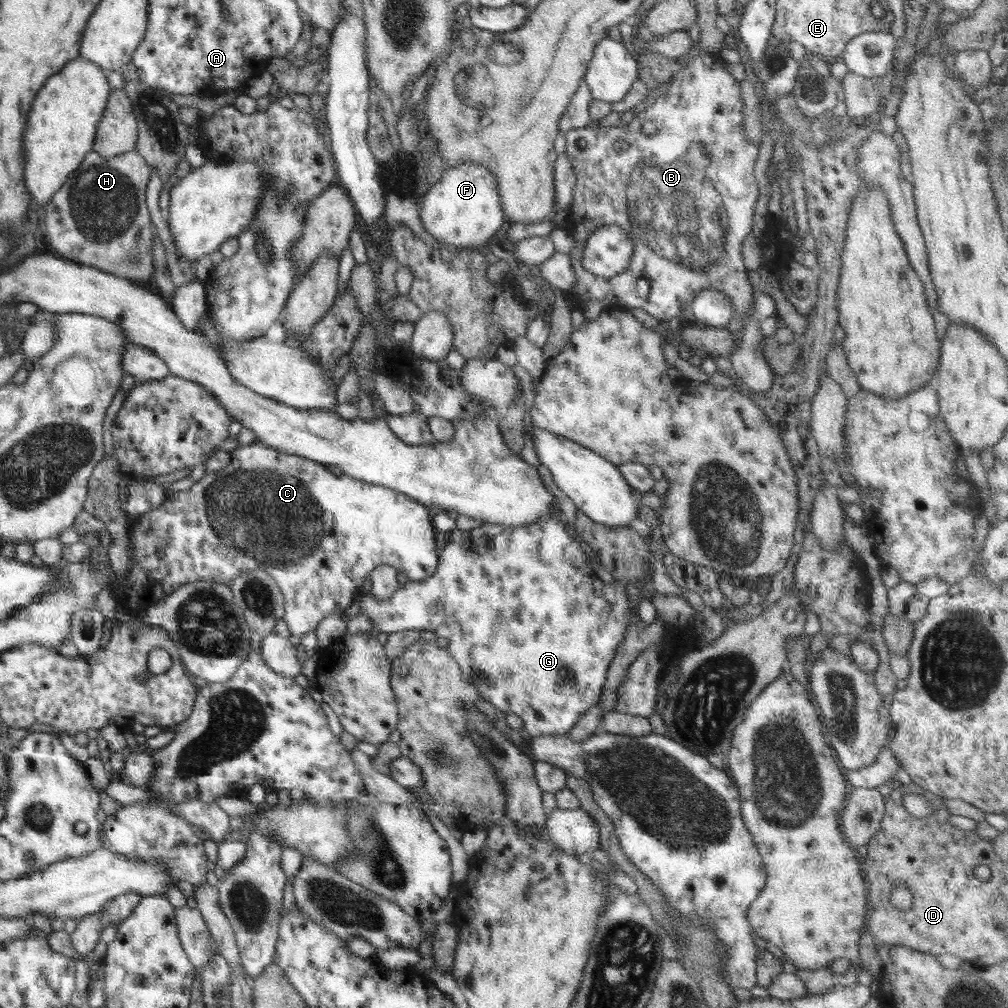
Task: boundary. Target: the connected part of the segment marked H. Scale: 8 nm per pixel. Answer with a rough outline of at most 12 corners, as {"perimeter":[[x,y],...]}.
{"perimeter":[[92,151],[45,204],[54,254],[154,272],[139,152]]}

